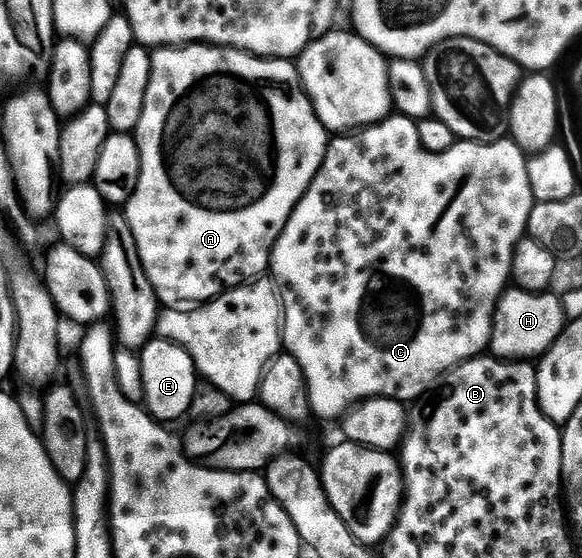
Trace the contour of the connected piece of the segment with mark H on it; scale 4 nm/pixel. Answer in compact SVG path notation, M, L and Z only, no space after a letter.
M509 288L496 304L496 315L492 319L491 352L501 359L536 359L547 353L560 338L566 324L563 300L554 294L552 291L527 293L524 289Z

